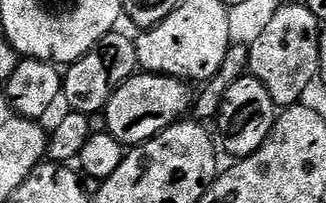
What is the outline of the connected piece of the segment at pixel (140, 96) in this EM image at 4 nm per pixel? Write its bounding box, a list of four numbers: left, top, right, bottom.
[102,73,194,148]

